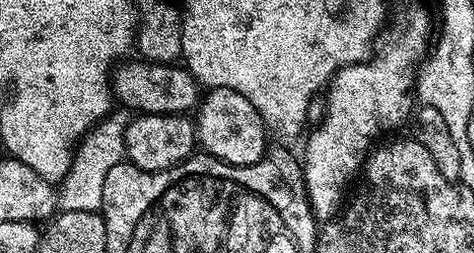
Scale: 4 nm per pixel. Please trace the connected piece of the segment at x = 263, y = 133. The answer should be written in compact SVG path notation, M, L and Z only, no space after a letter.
M229 88L205 91L195 113L194 123L199 147L215 160L249 168L251 164L259 162L270 147L269 129L260 111L249 100L242 98L242 94Z

